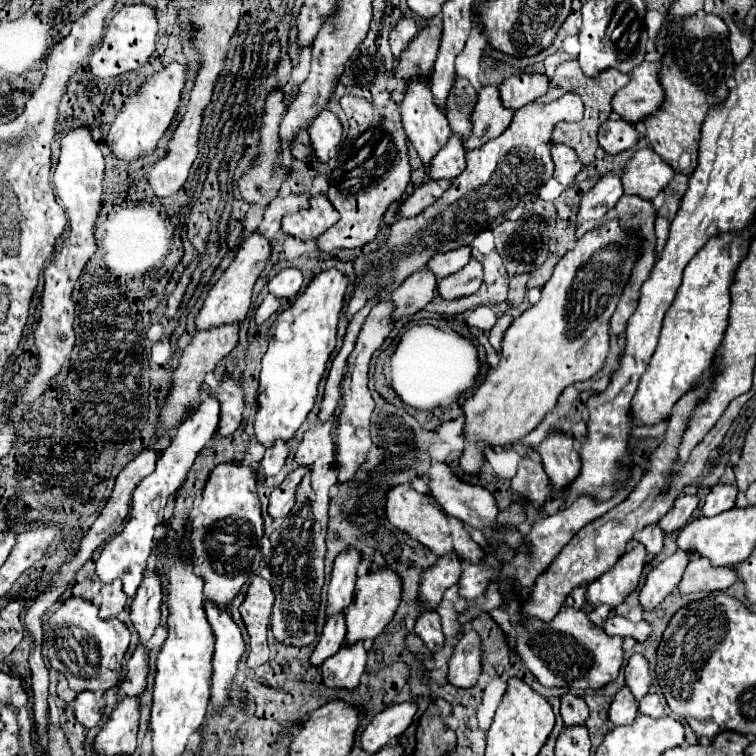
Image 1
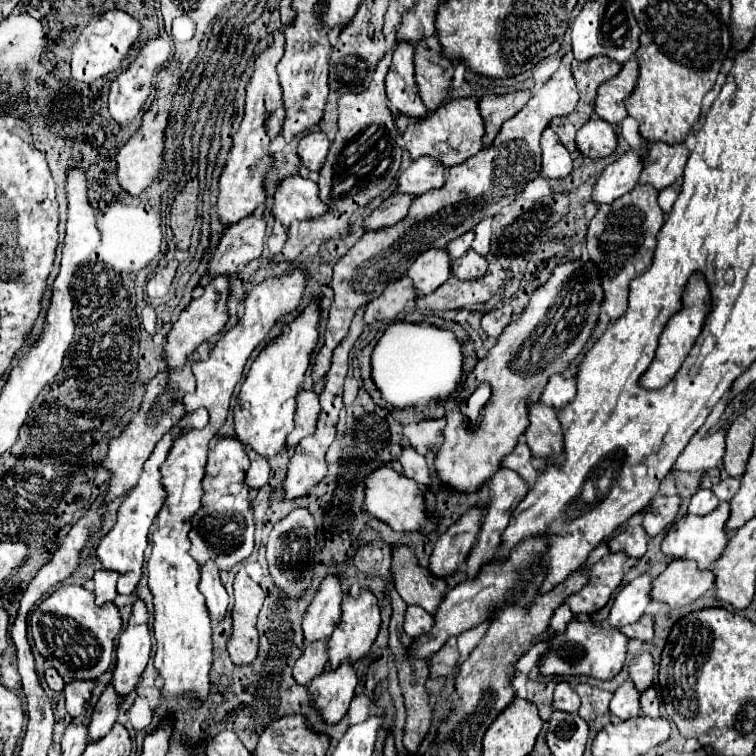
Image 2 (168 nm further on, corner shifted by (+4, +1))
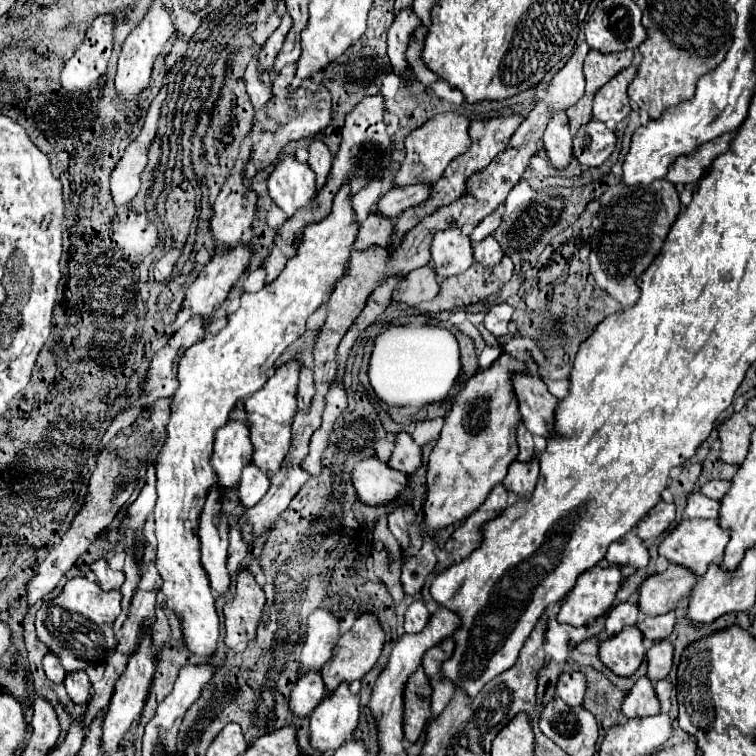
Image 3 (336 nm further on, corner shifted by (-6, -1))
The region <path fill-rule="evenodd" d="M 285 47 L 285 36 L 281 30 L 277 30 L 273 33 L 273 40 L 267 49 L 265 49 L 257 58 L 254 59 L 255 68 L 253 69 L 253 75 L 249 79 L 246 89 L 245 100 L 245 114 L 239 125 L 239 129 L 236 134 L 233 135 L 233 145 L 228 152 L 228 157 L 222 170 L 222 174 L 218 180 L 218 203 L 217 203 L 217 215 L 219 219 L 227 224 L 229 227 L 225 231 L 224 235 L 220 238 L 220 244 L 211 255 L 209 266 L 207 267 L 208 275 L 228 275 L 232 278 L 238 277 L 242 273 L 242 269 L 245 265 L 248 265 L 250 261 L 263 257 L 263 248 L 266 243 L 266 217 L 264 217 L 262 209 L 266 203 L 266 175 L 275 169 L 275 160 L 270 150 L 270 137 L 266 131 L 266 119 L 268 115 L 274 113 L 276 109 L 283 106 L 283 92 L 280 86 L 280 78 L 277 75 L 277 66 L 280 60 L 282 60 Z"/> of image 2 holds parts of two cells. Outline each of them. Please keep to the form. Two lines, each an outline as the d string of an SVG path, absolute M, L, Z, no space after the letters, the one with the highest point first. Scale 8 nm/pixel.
M277 30L273 33L269 47L254 59L254 72L246 89L245 114L240 128L233 135L233 145L218 180L217 215L228 226L262 210L266 203L266 175L275 169L275 160L270 150L271 140L266 131L266 119L283 106L283 92L277 75L277 66L282 60L284 47L284 33Z
M262 210L232 223L221 236L220 244L211 255L207 274L235 278L241 275L243 267L250 261L262 258L266 243L266 224Z

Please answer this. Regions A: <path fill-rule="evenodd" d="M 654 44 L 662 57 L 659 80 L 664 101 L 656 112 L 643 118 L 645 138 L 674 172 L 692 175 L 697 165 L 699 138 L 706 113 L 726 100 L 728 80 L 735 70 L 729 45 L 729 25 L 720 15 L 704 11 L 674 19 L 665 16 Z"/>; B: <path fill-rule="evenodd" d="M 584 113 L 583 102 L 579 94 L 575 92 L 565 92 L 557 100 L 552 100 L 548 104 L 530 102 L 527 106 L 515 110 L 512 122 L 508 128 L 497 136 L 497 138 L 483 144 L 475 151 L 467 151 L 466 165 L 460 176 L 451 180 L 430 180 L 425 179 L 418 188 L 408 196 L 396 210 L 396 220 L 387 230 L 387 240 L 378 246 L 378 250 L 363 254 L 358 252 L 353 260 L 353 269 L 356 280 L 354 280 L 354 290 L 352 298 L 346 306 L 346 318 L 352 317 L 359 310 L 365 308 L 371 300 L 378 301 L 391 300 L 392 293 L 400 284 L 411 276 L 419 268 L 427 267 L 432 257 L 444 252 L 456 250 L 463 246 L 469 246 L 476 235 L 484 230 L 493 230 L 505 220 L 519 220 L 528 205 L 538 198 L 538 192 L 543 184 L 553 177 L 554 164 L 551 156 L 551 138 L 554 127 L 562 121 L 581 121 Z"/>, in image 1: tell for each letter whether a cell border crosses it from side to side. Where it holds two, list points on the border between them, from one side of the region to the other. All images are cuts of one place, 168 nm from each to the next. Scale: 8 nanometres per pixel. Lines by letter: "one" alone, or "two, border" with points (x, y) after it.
A: one
B: two, border (451, 180), (444, 191), (416, 215), (397, 218)

